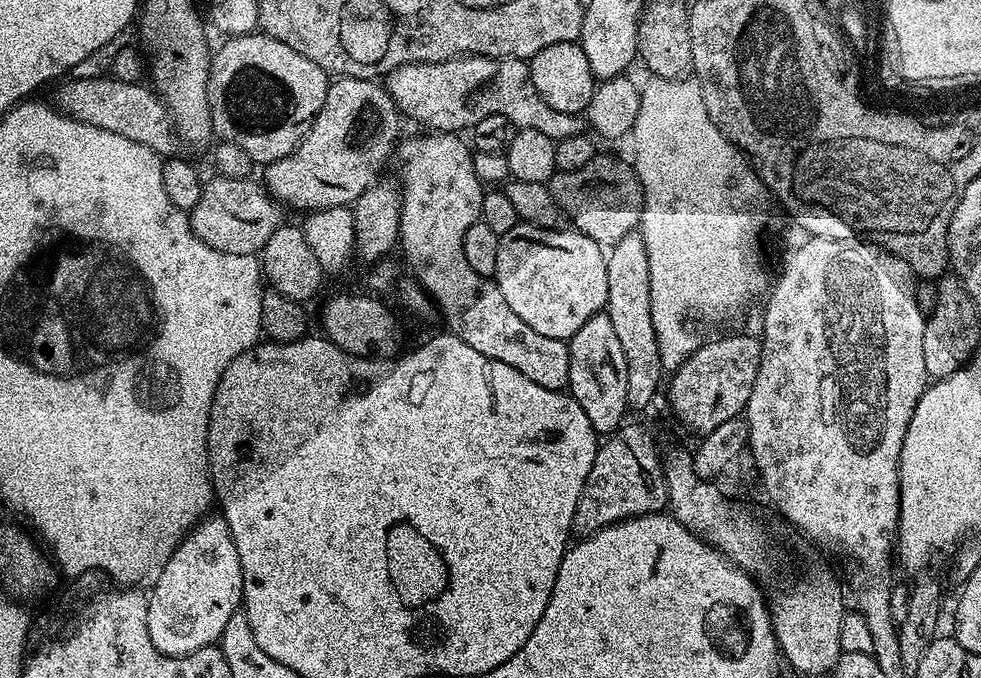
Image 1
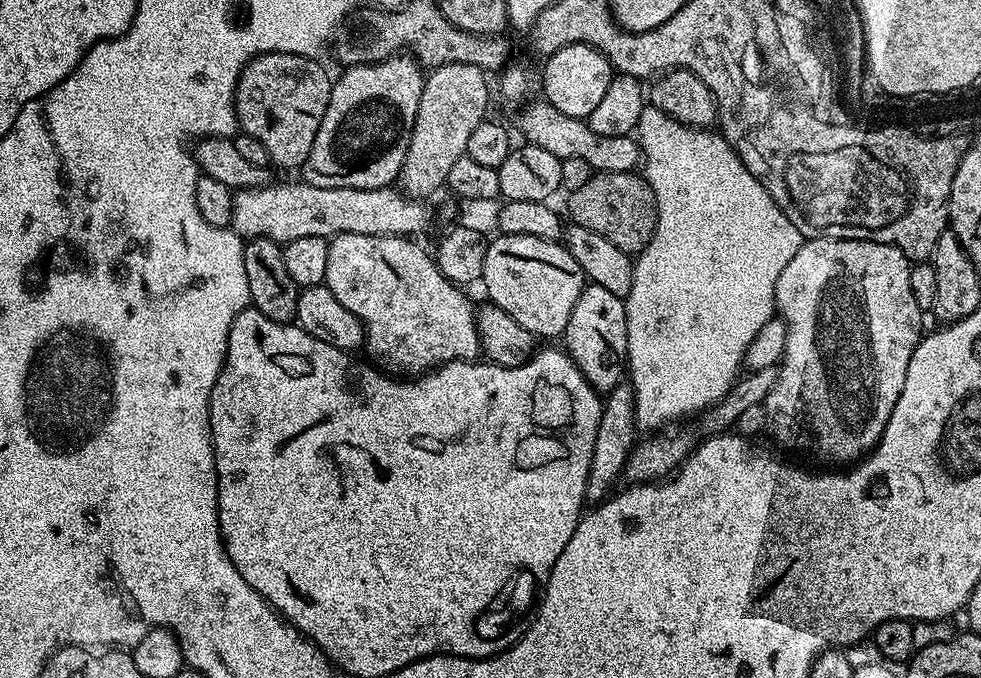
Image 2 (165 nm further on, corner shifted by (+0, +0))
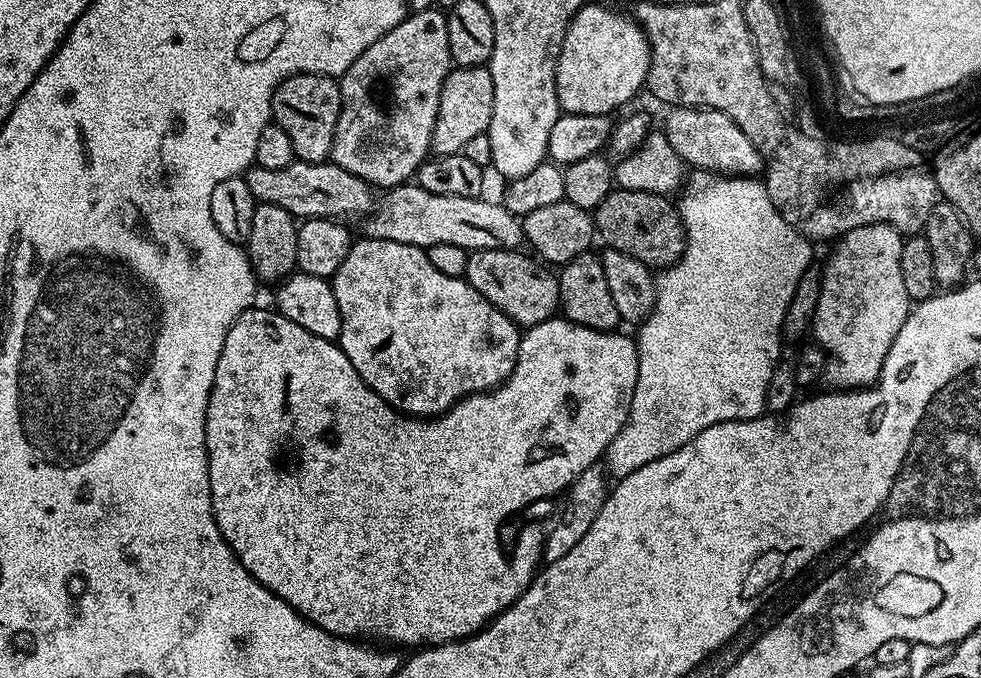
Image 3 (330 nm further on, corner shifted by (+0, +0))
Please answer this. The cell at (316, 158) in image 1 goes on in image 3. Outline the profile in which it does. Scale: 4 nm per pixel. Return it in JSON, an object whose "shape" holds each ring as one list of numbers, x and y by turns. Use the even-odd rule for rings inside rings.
{"shape":[[439,7,424,8,407,16,394,30,382,34,382,38,339,77,342,107,334,130,331,163,342,166,342,170,350,170,350,174,358,174,358,178,377,189,391,190,409,183,421,164,429,159,442,86,453,67,448,18]]}

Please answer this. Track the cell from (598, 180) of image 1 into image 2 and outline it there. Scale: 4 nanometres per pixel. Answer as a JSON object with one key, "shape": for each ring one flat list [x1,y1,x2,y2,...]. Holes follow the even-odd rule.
{"shape":[[598,172,592,175,590,182,586,182,586,186,578,186,578,190,571,192,567,199,568,212,572,215,571,223,586,226,586,230,594,230,594,234,602,234,602,238,614,242,618,250,629,254,639,254,648,245,650,238,654,238,658,210,654,190,648,185,643,175,636,172,623,172,622,174]]}

